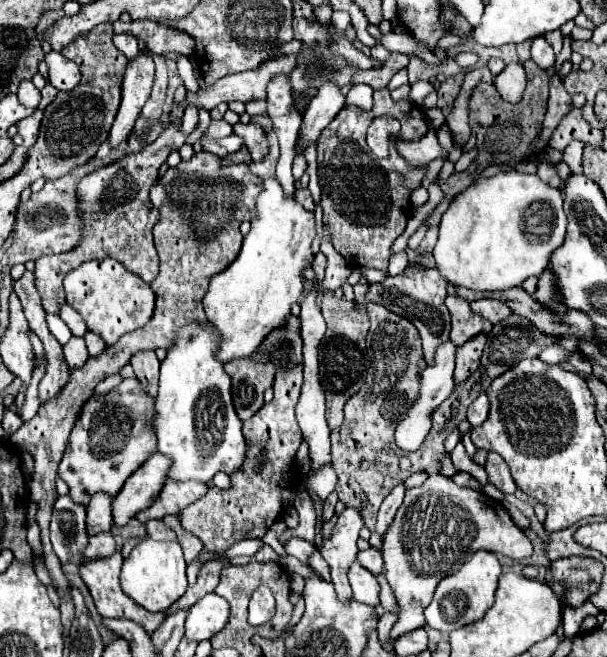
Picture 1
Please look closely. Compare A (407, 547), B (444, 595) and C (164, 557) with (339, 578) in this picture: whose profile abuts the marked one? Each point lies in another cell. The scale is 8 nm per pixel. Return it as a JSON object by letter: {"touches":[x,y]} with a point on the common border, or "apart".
{"A":"apart","B":"apart","C":"apart"}

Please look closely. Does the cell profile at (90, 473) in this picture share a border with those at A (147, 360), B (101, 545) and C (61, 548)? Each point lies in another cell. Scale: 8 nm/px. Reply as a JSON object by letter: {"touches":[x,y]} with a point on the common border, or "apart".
{"A":{"touches":[142,388]},"B":"apart","C":{"touches":[75,501]}}

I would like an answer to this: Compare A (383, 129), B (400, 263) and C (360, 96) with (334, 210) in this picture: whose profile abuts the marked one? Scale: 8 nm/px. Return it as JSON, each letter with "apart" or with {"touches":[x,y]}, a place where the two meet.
{"A":{"touches":[387,146]},"B":{"touches":[387,263]},"C":{"touches":[363,109]}}

